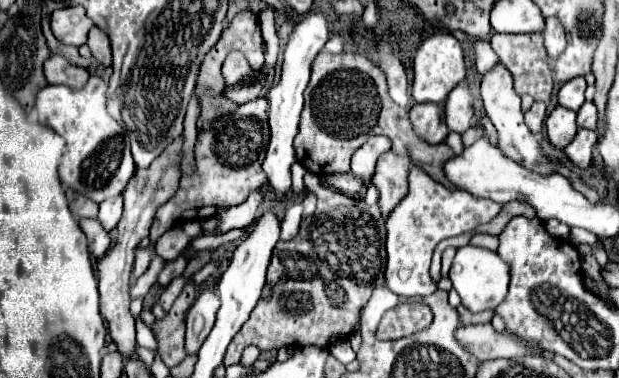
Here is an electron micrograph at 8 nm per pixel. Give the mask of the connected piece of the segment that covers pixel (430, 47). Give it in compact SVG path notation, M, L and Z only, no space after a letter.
M439 31L427 37L417 49L417 55L413 61L413 73L415 73L413 91L411 91L413 99L417 103L427 103L427 101L441 103L449 95L449 91L467 77L467 65L463 59L461 43L453 37L453 33L447 33L447 31Z

